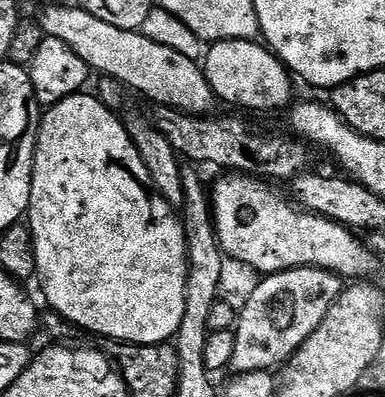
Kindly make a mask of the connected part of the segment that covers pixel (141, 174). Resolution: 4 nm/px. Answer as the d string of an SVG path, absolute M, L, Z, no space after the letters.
M87 92L75 93L62 99L62 103L51 106L40 118L40 134L36 136L36 158L32 164L32 203L26 214L26 224L34 235L34 255L36 256L36 277L40 289L48 300L47 308L68 322L69 326L109 337L112 343L126 345L163 345L176 336L182 327L182 315L186 315L186 279L188 278L188 241L184 237L181 218L174 214L173 206L154 187L146 163L138 155L138 147L130 139L125 122L119 121L117 114L108 109L100 100Z

